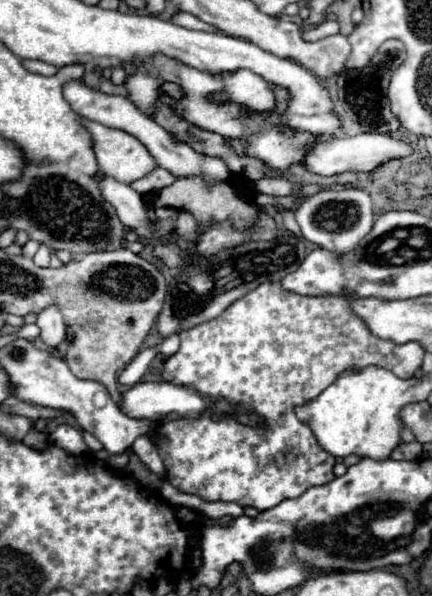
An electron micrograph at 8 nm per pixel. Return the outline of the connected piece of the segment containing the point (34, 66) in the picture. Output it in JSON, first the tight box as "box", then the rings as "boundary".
{"box":[22,61,58,75],"boundary":[[[22,61],[22,65],[24,65],[28,71],[40,73],[40,75],[56,75],[56,71],[58,71],[58,67],[48,65],[48,63],[44,63],[44,61]]]}

